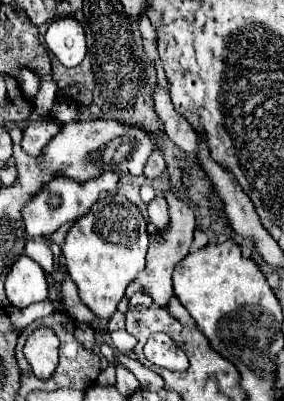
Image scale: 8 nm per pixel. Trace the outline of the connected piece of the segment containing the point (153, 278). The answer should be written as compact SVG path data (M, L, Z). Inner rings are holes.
M167 193L167 203L169 203L169 215L171 215L171 223L169 223L169 229L167 233L163 233L165 237L165 243L159 243L159 241L151 241L149 245L149 253L147 253L147 267L143 271L143 275L139 275L139 279L135 279L129 287L127 287L127 299L131 299L133 293L137 291L143 291L147 295L151 295L153 303L167 309L169 305L169 299L173 297L173 283L171 283L171 273L175 269L175 265L185 259L189 255L189 249L191 249L191 243L193 243L193 231L195 231L195 215L193 211L183 203L179 201L173 193Z

